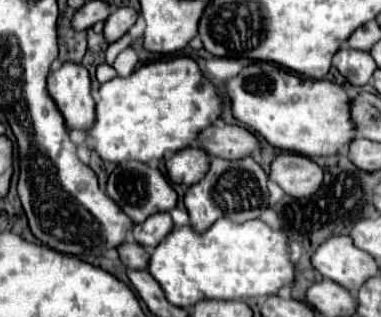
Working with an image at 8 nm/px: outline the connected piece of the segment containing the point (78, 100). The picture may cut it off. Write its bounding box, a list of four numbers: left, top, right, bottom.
[47,62,95,130]

